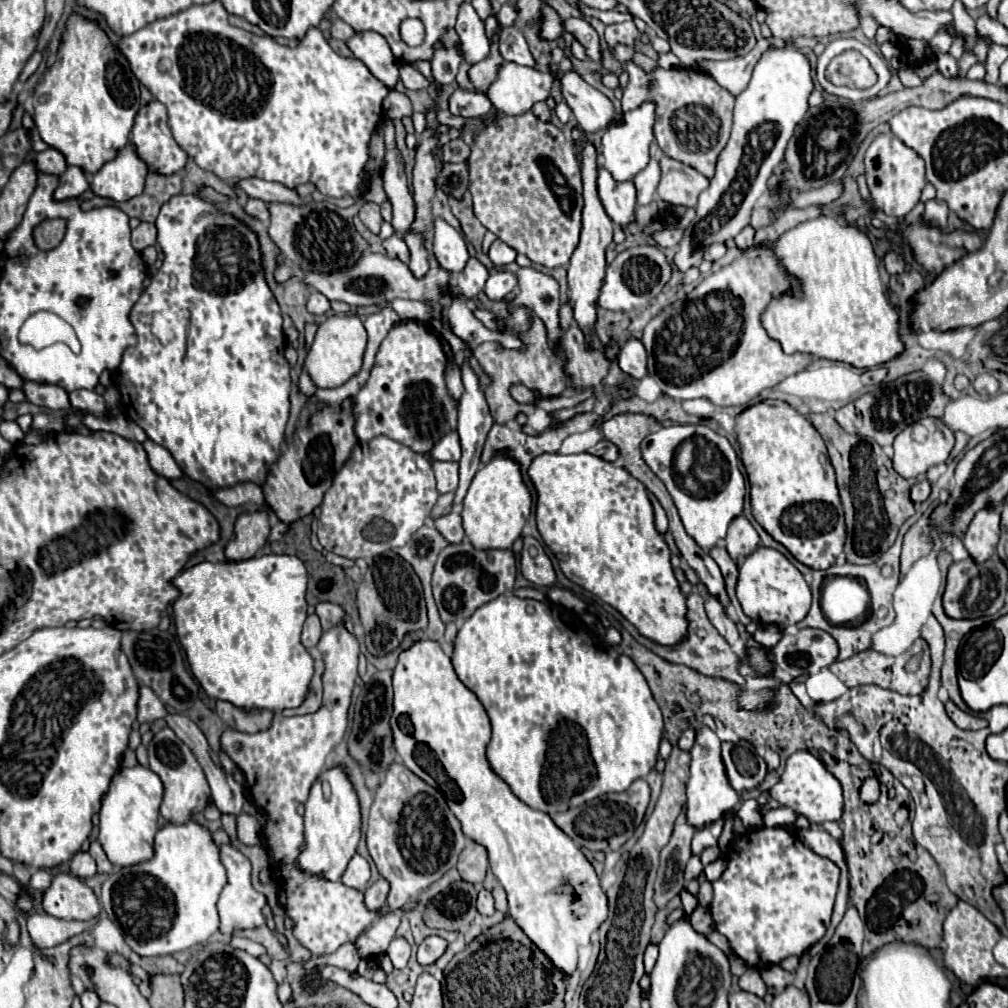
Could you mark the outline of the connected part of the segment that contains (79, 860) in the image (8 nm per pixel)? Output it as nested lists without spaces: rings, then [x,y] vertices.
[[[76,852],[70,862],[70,872],[78,878],[90,878],[98,874],[98,868],[96,868],[94,858],[88,852]]]

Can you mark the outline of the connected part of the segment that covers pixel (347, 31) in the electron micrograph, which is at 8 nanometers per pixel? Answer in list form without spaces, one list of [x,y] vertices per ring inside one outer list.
[[[336,18],[334,22],[332,22],[332,28],[330,28],[330,34],[334,36],[334,38],[338,38],[338,40],[348,40],[352,34],[354,34],[354,30],[344,22],[344,20],[340,20],[340,18]]]

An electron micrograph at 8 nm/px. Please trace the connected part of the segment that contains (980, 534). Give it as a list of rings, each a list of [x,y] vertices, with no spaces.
[[[982,508],[972,518],[966,534],[964,534],[964,546],[970,552],[970,556],[976,562],[988,560],[988,556],[994,554],[994,548],[998,544],[1000,536],[1000,512],[998,508]]]

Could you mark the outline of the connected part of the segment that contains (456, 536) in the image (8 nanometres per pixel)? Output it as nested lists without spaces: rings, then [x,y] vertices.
[[[450,512],[446,516],[440,516],[434,520],[436,530],[450,542],[450,544],[460,544],[464,540],[464,528],[462,528],[462,518],[458,512]]]

